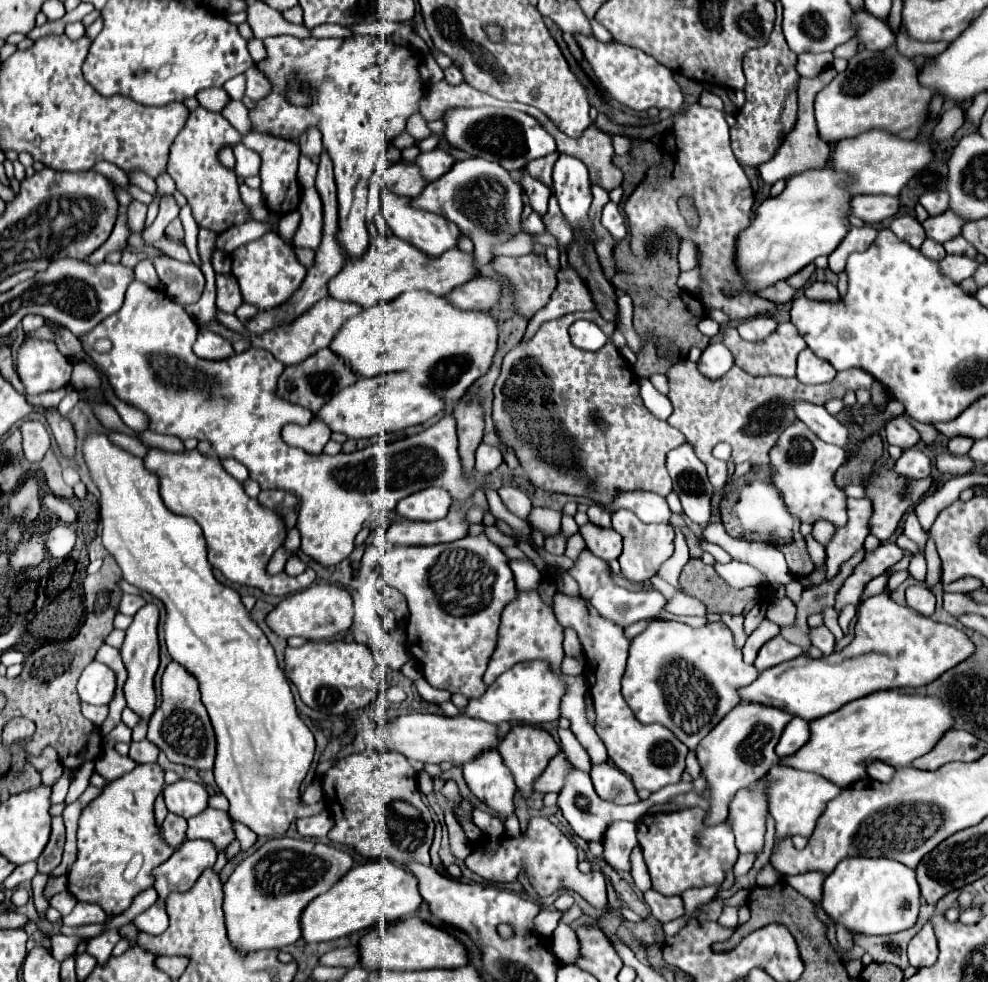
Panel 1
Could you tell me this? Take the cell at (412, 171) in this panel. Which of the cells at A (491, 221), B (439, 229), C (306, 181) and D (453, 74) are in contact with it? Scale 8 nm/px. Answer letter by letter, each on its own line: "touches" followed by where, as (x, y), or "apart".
A: touches (421, 191)
B: touches (392, 192)
C: apart
D: apart

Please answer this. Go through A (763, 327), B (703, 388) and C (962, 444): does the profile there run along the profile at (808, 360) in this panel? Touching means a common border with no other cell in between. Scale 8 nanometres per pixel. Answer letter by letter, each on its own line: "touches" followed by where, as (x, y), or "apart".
A: apart
B: touches (815, 384)
C: apart

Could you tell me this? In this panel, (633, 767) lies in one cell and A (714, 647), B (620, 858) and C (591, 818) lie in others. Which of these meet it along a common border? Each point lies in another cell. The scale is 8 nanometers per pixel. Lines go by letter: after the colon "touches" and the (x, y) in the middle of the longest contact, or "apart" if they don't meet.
A: touches (635, 714)
B: apart
C: touches (665, 786)

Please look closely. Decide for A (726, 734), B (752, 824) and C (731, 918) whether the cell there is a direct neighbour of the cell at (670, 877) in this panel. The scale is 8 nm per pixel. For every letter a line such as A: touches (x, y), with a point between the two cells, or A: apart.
A: touches (710, 825)
B: touches (733, 835)
C: apart

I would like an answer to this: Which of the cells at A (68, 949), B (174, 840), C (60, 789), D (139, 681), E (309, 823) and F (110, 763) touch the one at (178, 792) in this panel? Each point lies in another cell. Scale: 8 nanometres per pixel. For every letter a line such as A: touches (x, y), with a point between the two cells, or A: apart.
A: apart
B: touches (178, 815)
C: apart
D: apart
E: apart
F: apart

